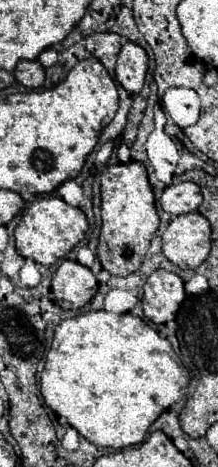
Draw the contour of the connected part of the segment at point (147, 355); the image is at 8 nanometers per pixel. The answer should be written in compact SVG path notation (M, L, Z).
M100 309L64 319L56 327L46 365L40 373L39 388L45 405L64 417L84 439L100 447L124 449L138 445L158 415L186 396L189 380L166 337L158 335L148 323L132 313L108 313Z

